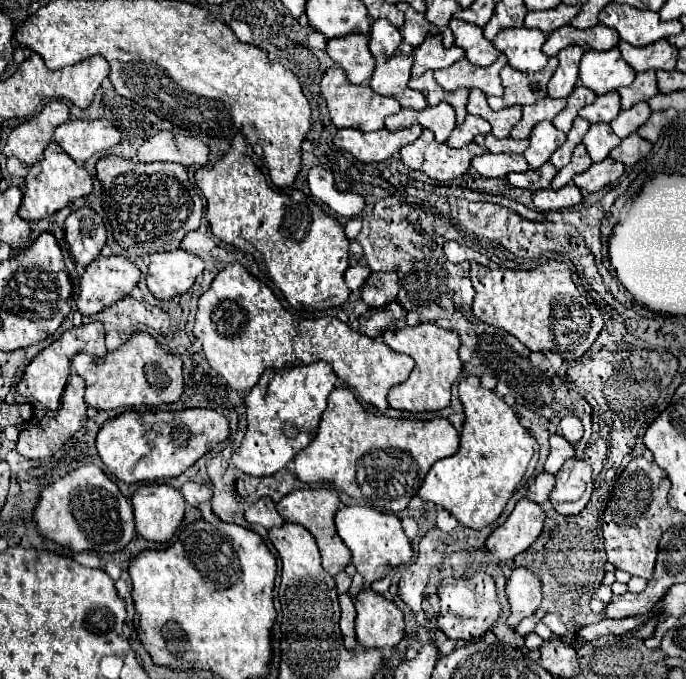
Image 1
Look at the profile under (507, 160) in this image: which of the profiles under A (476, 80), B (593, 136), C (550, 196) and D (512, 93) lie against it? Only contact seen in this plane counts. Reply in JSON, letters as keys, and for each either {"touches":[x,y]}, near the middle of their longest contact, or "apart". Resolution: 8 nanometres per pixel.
{"A":"apart","B":"apart","C":"apart","D":"apart"}

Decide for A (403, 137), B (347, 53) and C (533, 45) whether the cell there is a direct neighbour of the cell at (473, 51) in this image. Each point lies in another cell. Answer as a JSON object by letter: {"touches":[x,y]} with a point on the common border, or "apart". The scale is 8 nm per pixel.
{"A":"apart","B":"apart","C":{"touches":[494,47]}}

